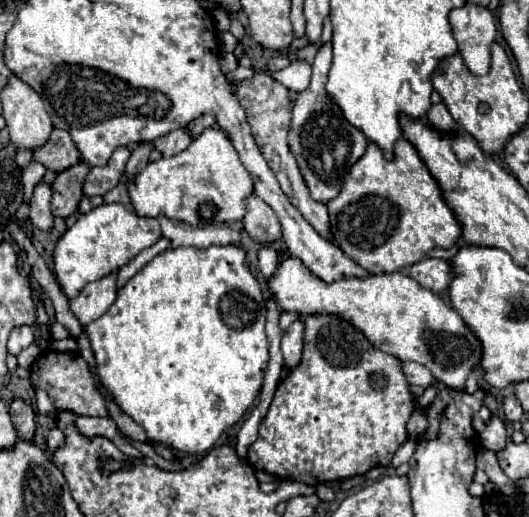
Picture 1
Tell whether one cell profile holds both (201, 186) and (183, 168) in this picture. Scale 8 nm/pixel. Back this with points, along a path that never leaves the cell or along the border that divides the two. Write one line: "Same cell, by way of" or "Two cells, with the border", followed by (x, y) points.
Same cell, by way of (189, 183)

